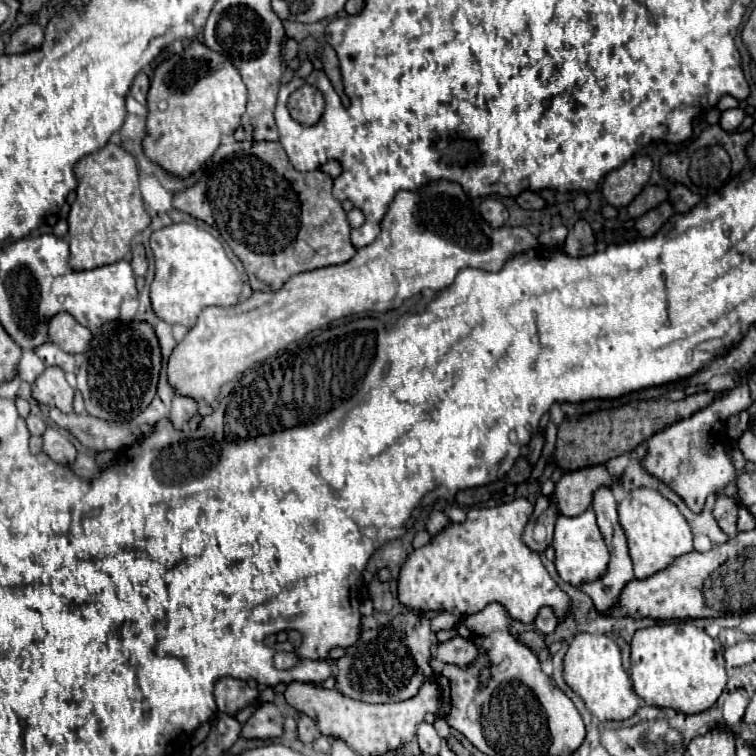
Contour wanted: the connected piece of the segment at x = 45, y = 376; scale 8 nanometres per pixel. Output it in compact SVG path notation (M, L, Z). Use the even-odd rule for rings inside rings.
M47 367L33 383L33 399L47 407L57 407L63 413L73 411L73 389L65 381L59 367Z

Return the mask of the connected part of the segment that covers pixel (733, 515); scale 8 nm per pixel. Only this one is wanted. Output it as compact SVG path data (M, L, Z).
M717 497L715 509L713 509L713 517L719 523L719 527L723 529L723 533L727 533L729 537L735 537L737 533L737 503L731 497Z

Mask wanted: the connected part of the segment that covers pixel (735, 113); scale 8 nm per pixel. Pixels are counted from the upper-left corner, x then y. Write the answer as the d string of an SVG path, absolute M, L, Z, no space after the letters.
M741 108L727 109L721 113L721 119L719 119L719 125L721 129L725 129L727 132L734 132L741 125L745 118L745 112Z

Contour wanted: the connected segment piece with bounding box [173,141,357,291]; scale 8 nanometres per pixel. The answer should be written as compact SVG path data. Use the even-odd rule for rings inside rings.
M259 141L253 143L247 155L235 155L205 167L199 183L173 197L173 207L189 213L195 219L203 219L219 231L219 235L229 243L233 253L243 263L247 275L255 275L249 279L255 291L277 291L289 279L289 273L295 275L327 265L339 265L355 255L357 249L349 239L349 221L341 203L333 197L331 187L333 179L319 169L309 173L297 171L289 163L279 141Z

